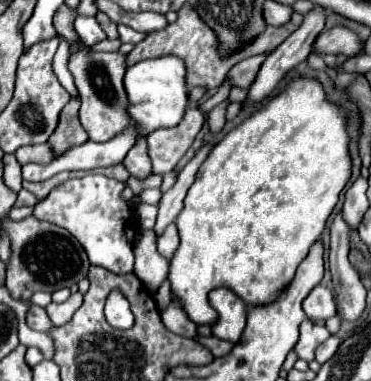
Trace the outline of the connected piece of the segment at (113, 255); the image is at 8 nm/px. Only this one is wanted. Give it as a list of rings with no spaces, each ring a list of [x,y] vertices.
[[[86,175],[70,179],[52,189],[52,193],[34,207],[34,217],[66,227],[84,247],[92,265],[110,269],[112,273],[130,273],[134,267],[132,243],[138,231],[134,213],[120,197],[124,183],[104,175]]]

